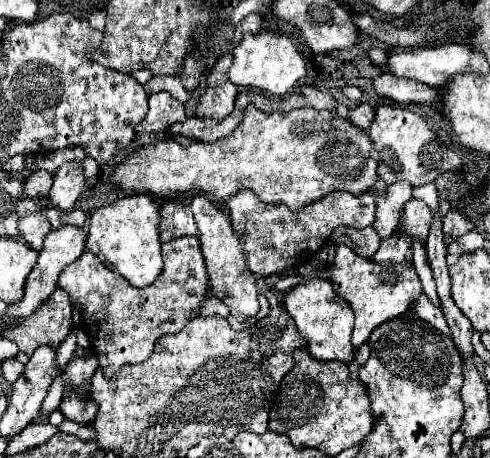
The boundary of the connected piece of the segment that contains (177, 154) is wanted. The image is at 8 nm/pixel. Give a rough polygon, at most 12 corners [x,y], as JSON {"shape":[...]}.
{"shape":[[248,105],[230,137],[146,145],[112,183],[252,189],[290,211],[378,181],[368,131]]}

